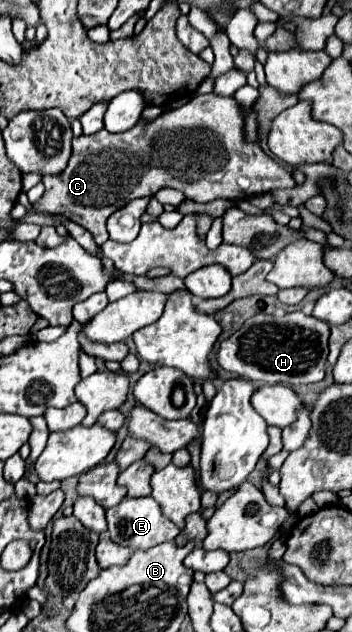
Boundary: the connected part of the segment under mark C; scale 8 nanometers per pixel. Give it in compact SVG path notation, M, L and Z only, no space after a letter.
M215 93L197 95L179 109L171 109L155 117L153 121L139 119L135 127L123 133L109 133L101 129L95 135L81 135L71 141L71 159L59 175L45 175L43 197L33 203L35 213L63 215L73 223L85 227L97 245L103 245L109 235L105 223L111 213L127 205L137 197L153 197L159 189L171 187L187 195L197 203L209 203L215 199L247 199L257 193L269 193L273 189L295 187L291 173L279 161L273 161L259 143L247 143L243 131L243 113L233 97L221 97Z

